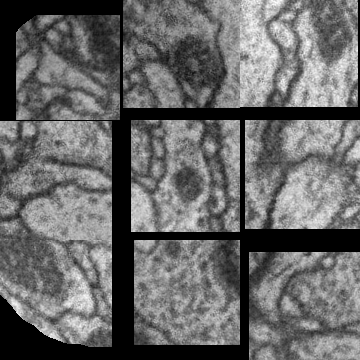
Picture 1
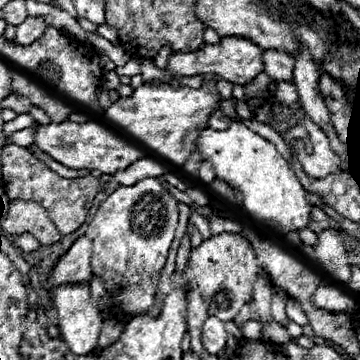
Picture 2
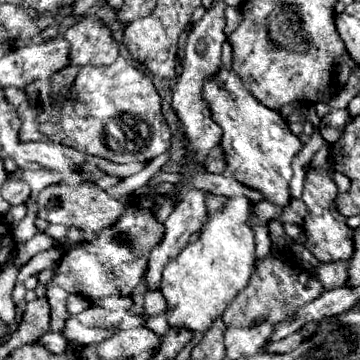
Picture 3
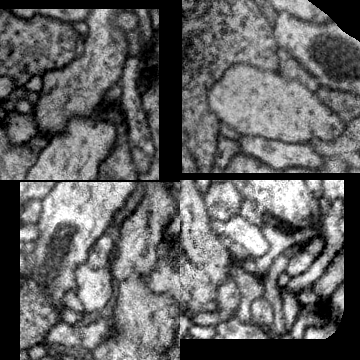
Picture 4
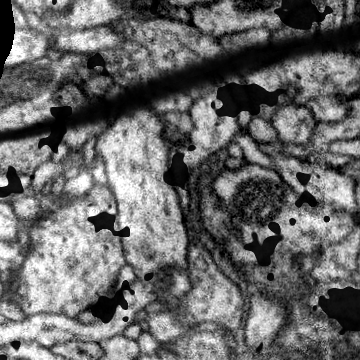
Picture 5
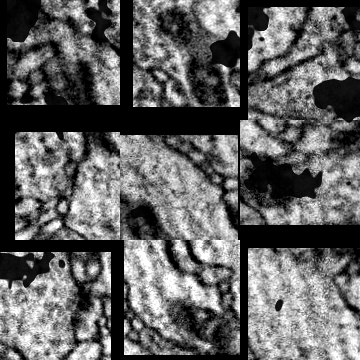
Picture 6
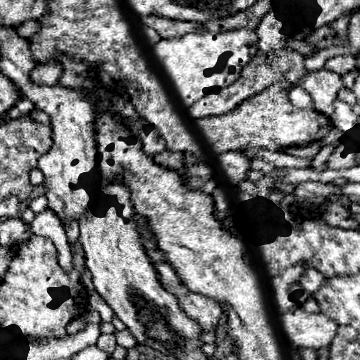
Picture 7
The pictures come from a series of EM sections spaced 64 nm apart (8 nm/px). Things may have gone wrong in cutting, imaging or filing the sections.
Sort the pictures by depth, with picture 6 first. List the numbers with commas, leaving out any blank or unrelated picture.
6, 1, 7, 4, 5, 3, 2

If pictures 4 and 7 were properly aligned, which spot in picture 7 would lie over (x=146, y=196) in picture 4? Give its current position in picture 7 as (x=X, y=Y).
(x=162, y=216)

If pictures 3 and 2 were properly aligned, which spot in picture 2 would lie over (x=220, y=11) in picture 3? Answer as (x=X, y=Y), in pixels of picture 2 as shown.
(x=26, y=122)

